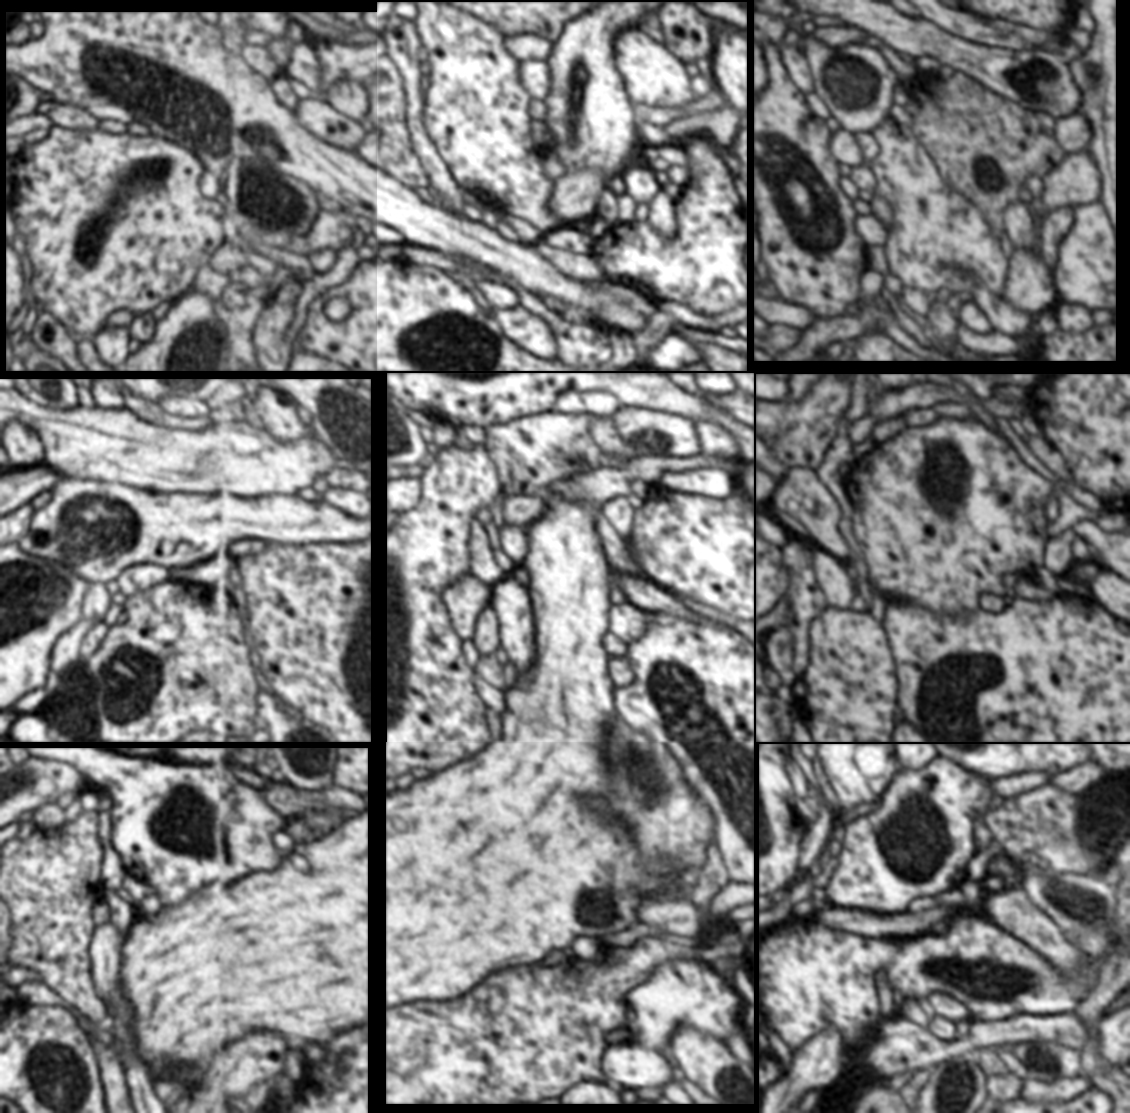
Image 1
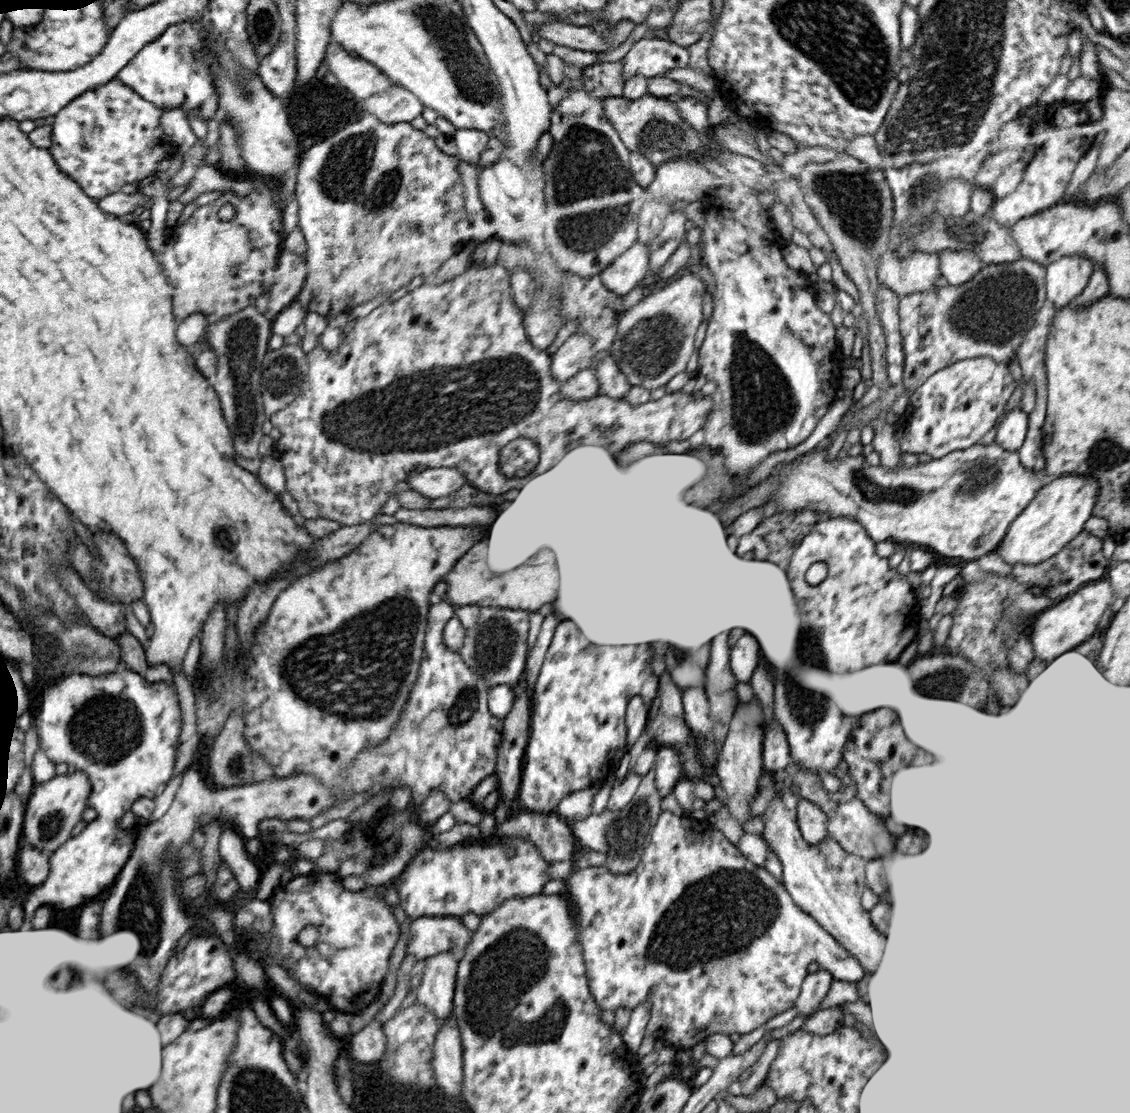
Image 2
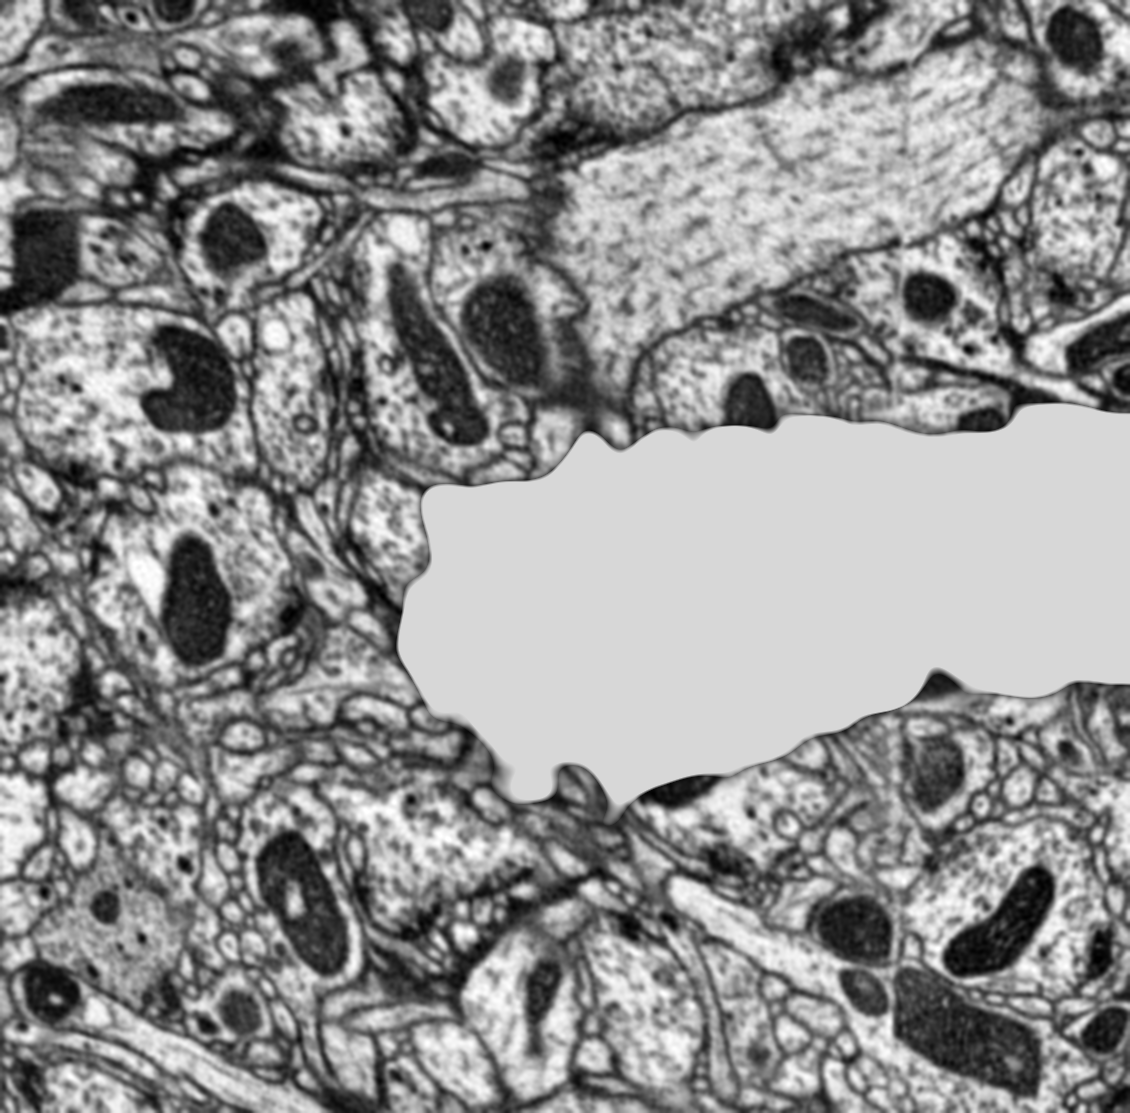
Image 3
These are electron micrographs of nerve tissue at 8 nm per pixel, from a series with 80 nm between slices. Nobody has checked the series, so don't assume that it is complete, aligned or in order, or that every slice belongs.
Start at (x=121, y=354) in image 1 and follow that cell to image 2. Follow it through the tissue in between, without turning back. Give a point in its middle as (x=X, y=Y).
(x=648, y=56)

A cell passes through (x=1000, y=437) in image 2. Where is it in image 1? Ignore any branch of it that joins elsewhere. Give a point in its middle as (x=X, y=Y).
(x=537, y=75)

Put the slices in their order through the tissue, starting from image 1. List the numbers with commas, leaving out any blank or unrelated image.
1, 3, 2

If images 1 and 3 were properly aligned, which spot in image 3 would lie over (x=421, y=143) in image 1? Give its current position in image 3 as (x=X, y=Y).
(x=709, y=990)

